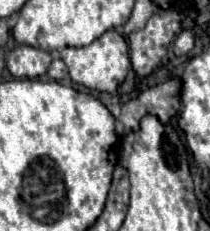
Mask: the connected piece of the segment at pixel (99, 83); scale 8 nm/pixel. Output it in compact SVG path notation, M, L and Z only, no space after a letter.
M115 30L105 32L101 38L97 38L93 44L83 46L83 48L63 48L61 50L61 58L69 68L69 76L75 84L81 84L89 90L97 90L97 92L109 92L113 94L125 80L129 68L131 68L131 60L129 60L129 48L123 40L123 36Z

